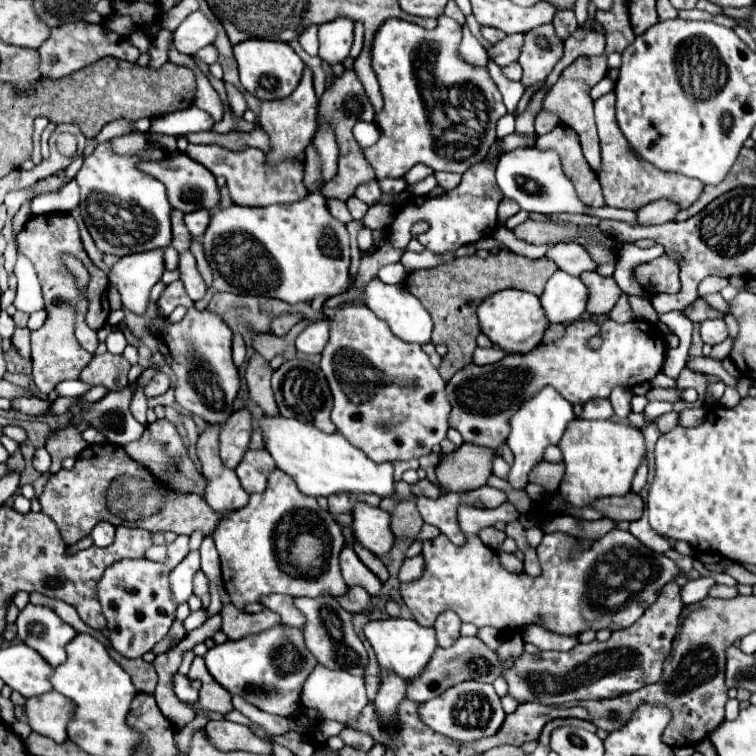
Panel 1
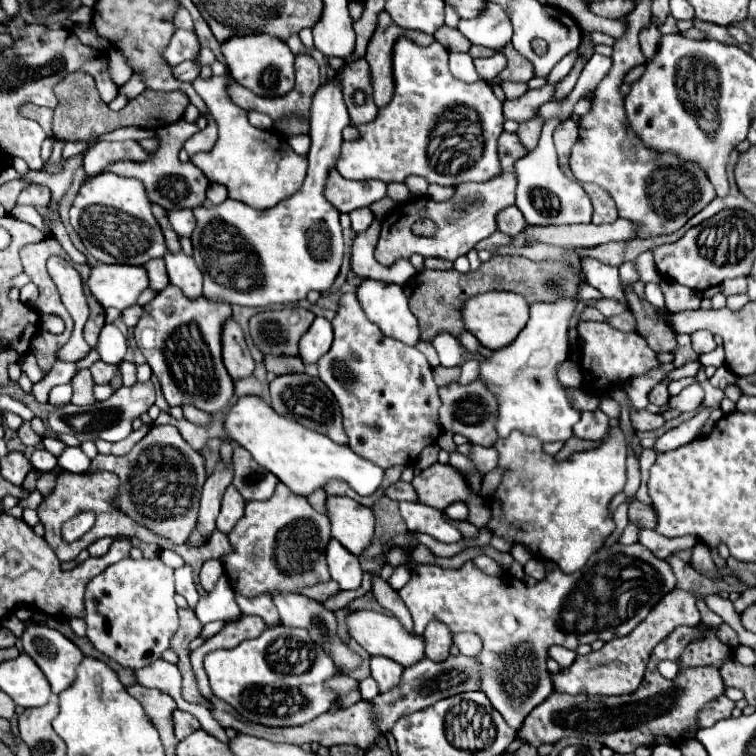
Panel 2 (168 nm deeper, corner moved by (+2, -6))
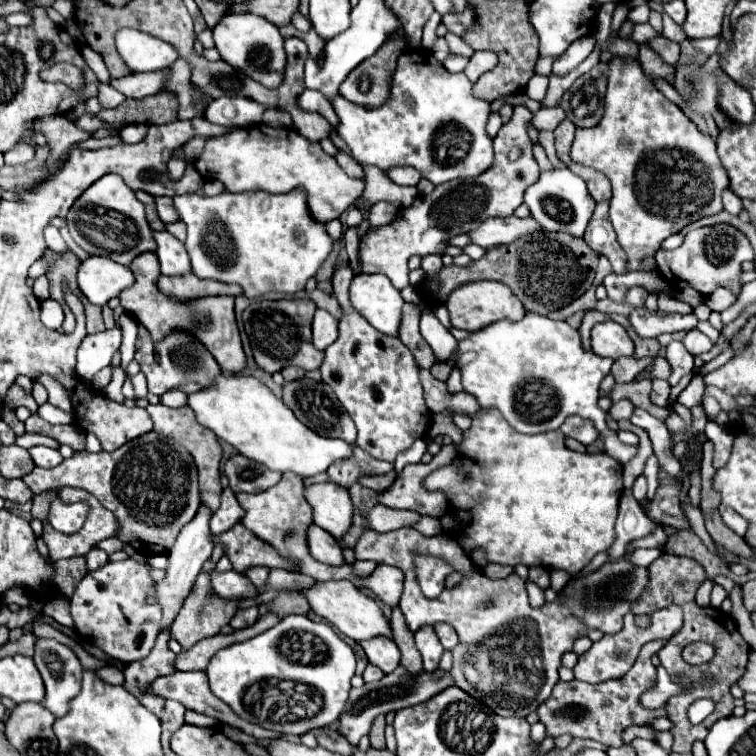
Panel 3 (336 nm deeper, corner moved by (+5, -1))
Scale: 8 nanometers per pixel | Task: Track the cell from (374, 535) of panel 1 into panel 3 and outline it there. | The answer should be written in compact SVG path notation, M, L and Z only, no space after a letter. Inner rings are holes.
M334 481L316 483L304 489L304 497L314 511L314 523L328 531L332 537L342 537L350 529L352 503L344 487Z

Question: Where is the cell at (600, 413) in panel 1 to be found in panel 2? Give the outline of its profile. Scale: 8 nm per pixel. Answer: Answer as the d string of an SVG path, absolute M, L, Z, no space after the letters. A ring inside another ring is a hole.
M601 410L583 412L581 420L573 426L573 434L583 440L601 440L609 430L609 416Z

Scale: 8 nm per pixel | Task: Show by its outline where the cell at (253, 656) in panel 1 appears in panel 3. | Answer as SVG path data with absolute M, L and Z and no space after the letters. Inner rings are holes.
M290 615L282 619L272 629L242 641L234 643L226 649L220 649L208 663L206 675L210 679L210 689L216 697L220 697L230 709L244 721L280 731L304 735L312 729L328 727L338 721L342 707L348 699L350 679L354 677L356 657L354 651L334 633L328 623L310 621L308 617Z

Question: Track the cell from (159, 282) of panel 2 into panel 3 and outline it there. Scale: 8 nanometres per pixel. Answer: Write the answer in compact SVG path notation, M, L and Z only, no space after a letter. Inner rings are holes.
M154 253L138 255L128 267L134 271L136 281L132 287L126 287L118 295L120 305L132 319L136 319L140 325L144 325L150 331L154 341L164 339L174 329L176 331L182 329L184 333L194 335L214 355L214 359L218 361L224 373L240 373L246 367L246 355L242 349L240 331L234 317L234 297L216 295L216 297L202 297L202 299L178 303L158 289L157 283L161 272L158 257Z

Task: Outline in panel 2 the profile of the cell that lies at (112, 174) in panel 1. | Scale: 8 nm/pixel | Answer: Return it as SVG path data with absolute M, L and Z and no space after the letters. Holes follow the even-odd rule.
M101 172L83 182L71 206L71 226L81 236L87 252L103 264L143 266L147 260L163 258L167 252L143 182L129 182L113 172Z

